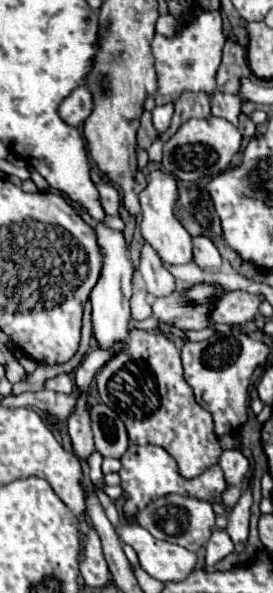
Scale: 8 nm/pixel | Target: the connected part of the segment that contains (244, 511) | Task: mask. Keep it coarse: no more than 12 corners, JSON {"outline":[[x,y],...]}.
{"outline":[[251,490],[227,516],[227,532],[241,554],[247,544]]}

